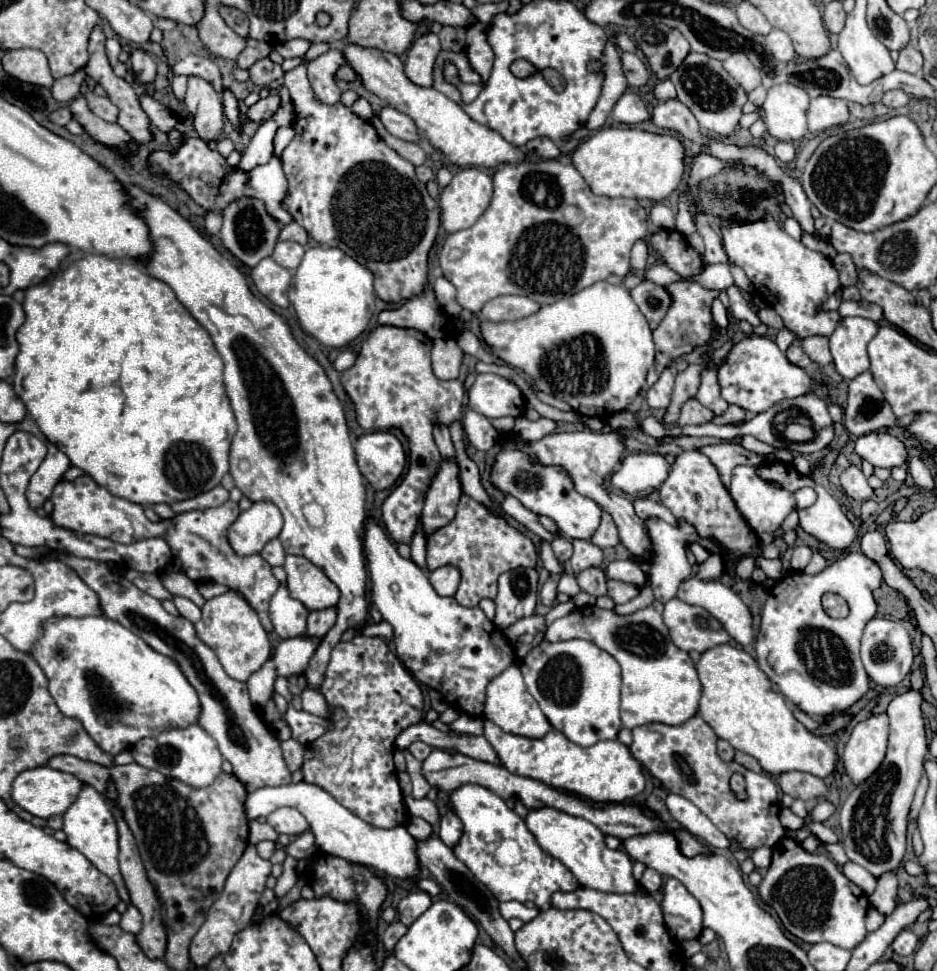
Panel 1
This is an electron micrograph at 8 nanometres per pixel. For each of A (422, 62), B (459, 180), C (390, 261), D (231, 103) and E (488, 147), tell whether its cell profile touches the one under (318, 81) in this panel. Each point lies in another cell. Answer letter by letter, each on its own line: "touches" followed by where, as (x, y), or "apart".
A: apart
B: apart
C: touches (314, 91)
D: apart
E: touches (342, 55)

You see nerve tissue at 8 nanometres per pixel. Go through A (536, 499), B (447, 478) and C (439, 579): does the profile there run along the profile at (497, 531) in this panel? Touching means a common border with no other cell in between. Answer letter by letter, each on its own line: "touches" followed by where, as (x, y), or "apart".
A: apart
B: touches (450, 521)
C: touches (452, 566)

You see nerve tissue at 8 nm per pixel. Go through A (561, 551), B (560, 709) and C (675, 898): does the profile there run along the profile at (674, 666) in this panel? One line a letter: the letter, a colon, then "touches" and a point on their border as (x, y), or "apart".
A: apart
B: touches (608, 654)
C: apart

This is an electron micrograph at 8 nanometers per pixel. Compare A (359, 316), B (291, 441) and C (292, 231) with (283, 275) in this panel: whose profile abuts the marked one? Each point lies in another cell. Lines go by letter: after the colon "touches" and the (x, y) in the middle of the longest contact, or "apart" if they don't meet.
A: touches (288, 290)
B: touches (265, 300)
C: apart

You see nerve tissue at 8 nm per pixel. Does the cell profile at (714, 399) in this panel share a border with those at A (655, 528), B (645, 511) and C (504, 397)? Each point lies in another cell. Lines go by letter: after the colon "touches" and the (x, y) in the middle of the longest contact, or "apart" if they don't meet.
A: apart
B: apart
C: apart

